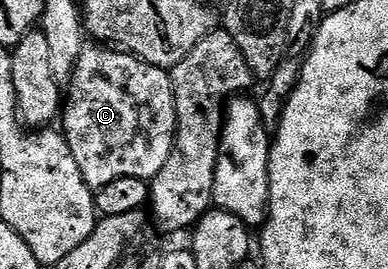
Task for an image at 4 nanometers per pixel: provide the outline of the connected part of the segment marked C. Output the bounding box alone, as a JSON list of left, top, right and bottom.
[60,45,178,189]

